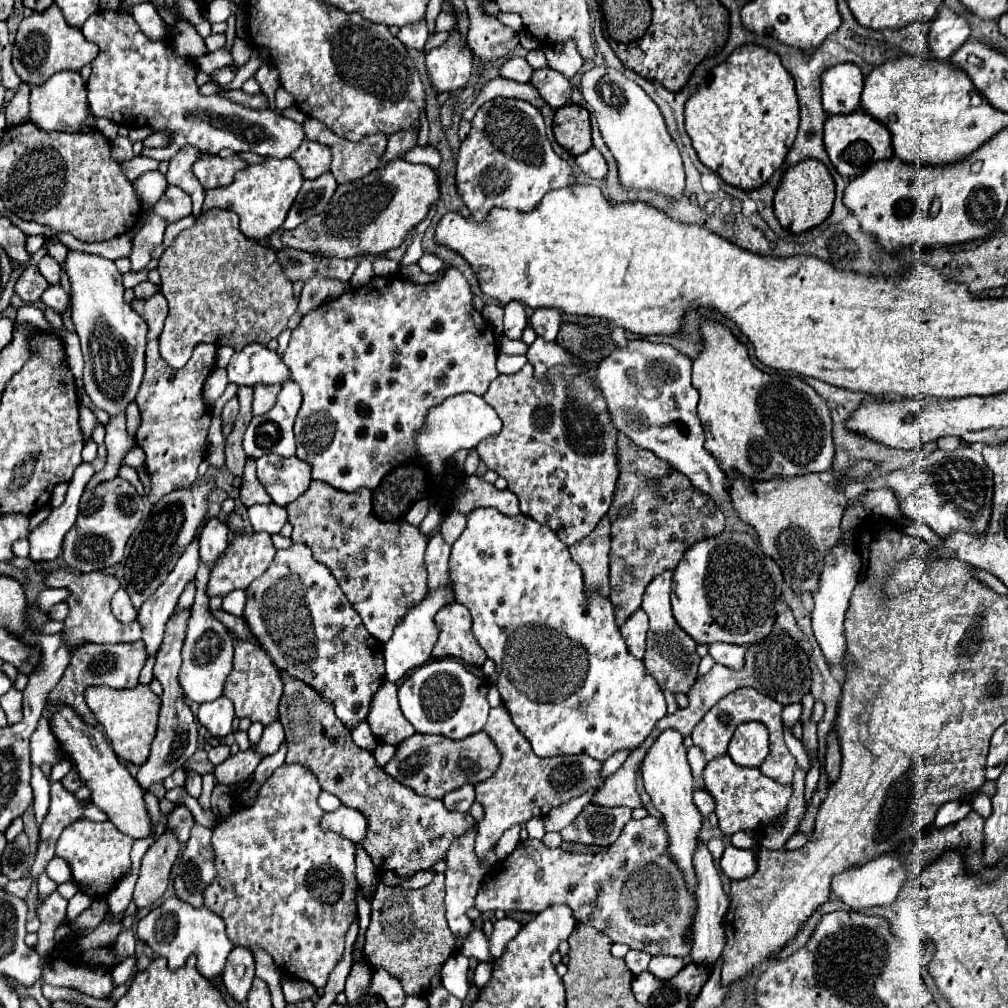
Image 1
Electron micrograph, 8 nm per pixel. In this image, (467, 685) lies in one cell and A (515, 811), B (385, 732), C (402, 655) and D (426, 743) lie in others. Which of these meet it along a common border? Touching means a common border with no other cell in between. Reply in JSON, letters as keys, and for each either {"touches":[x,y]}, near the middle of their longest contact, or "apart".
{"A":{"touches":[486,719]},"B":{"touches":[407,719]},"C":{"touches":[423,664]},"D":{"touches":[448,737]}}

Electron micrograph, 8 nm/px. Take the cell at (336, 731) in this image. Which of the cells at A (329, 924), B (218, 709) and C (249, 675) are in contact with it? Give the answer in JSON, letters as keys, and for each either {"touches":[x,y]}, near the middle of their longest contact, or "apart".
{"A":{"touches":[309,771]},"B":"apart","C":{"touches":[282,695]}}

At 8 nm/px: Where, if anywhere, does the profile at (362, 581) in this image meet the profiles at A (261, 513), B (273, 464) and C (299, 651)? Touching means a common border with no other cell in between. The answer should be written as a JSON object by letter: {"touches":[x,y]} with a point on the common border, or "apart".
{"A":{"touches":[287,513]},"B":{"touches":[300,495]},"C":{"touches":[341,590]}}

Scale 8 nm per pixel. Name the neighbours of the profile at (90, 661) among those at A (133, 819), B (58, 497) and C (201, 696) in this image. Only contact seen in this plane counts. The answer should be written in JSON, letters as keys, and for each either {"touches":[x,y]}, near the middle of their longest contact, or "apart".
{"A":{"touches":[76,715]},"B":"apart","C":"apart"}

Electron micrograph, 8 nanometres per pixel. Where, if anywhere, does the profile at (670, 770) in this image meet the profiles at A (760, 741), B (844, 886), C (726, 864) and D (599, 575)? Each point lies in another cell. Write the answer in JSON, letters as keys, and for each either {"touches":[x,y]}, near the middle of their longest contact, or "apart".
{"A":"apart","B":"apart","C":"apart","D":"apart"}

